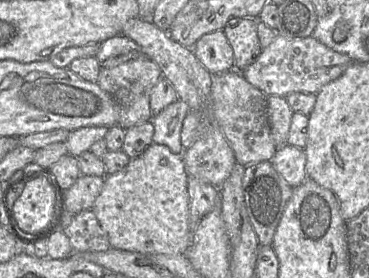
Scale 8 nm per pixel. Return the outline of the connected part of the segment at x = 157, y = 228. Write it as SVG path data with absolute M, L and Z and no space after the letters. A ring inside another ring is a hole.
M152 143L121 171L104 177L92 211L111 248L142 254L178 255L191 245L188 174L180 154Z

